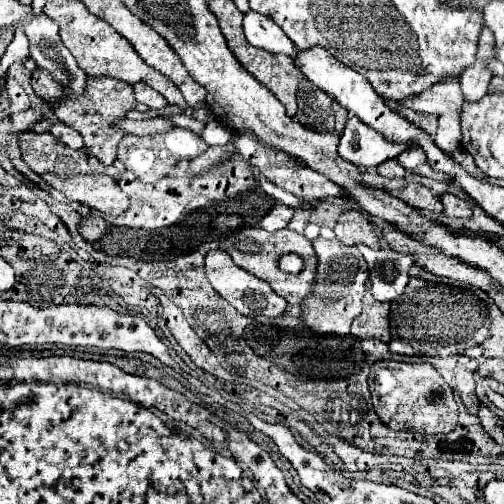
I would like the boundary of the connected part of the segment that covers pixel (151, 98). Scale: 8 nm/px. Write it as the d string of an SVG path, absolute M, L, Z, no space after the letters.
M137 83L133 85L133 93L135 93L135 101L141 105L147 105L149 109L163 109L167 107L167 101L163 95L159 95L157 91L153 91L149 85L145 83Z

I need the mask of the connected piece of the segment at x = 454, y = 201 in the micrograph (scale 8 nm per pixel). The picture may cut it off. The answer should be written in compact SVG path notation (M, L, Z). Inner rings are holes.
M443 195L441 197L441 203L443 203L443 207L445 207L445 215L447 217L461 217L461 219L471 219L471 215L473 215L473 211L469 209L469 205L465 203L465 201L461 201L459 197L455 197L455 195Z

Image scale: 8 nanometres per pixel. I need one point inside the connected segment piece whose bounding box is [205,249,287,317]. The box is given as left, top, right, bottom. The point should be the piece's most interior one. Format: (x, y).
(248, 294)

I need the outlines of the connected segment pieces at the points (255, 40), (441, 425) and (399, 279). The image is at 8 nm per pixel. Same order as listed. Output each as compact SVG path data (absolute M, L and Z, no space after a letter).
M247 11L243 15L243 33L253 47L265 49L269 53L285 53L289 57L297 53L293 41L285 37L281 27L269 17L257 15L255 11Z
M381 359L371 365L369 391L377 417L395 431L415 431L423 435L448 435L457 425L457 403L453 389L429 363L399 363Z
M361 245L359 251L363 253L369 265L369 281L373 297L381 303L395 301L407 287L413 259L409 255L401 255L391 249L373 251L367 245Z

